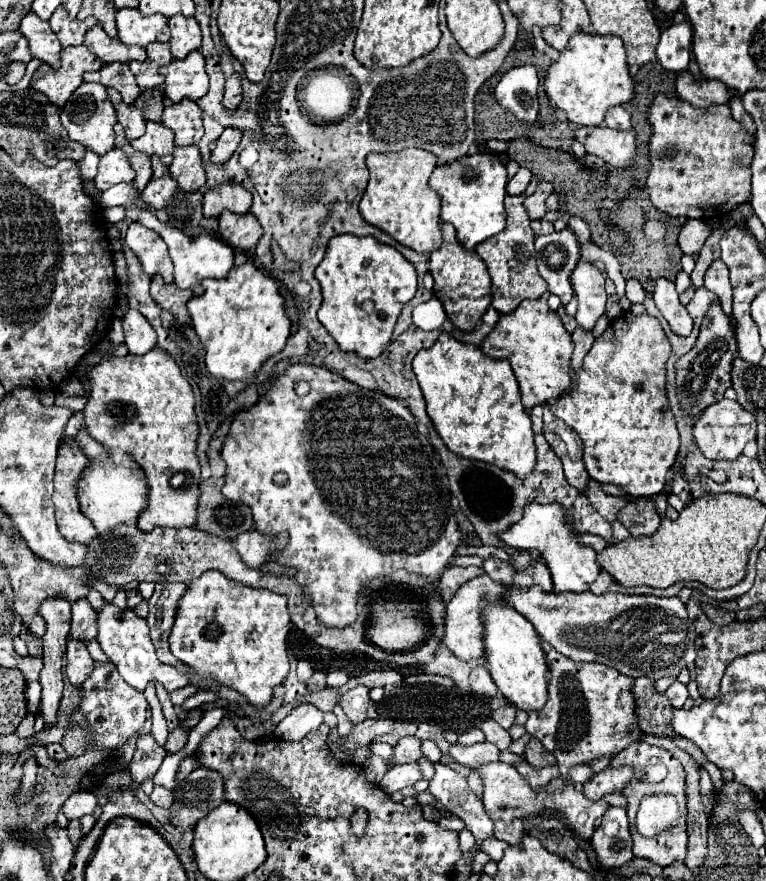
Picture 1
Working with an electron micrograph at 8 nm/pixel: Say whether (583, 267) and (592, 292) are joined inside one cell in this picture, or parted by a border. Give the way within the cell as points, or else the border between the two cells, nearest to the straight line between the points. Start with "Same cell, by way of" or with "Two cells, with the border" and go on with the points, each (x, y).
Same cell, by way of (586, 280)

